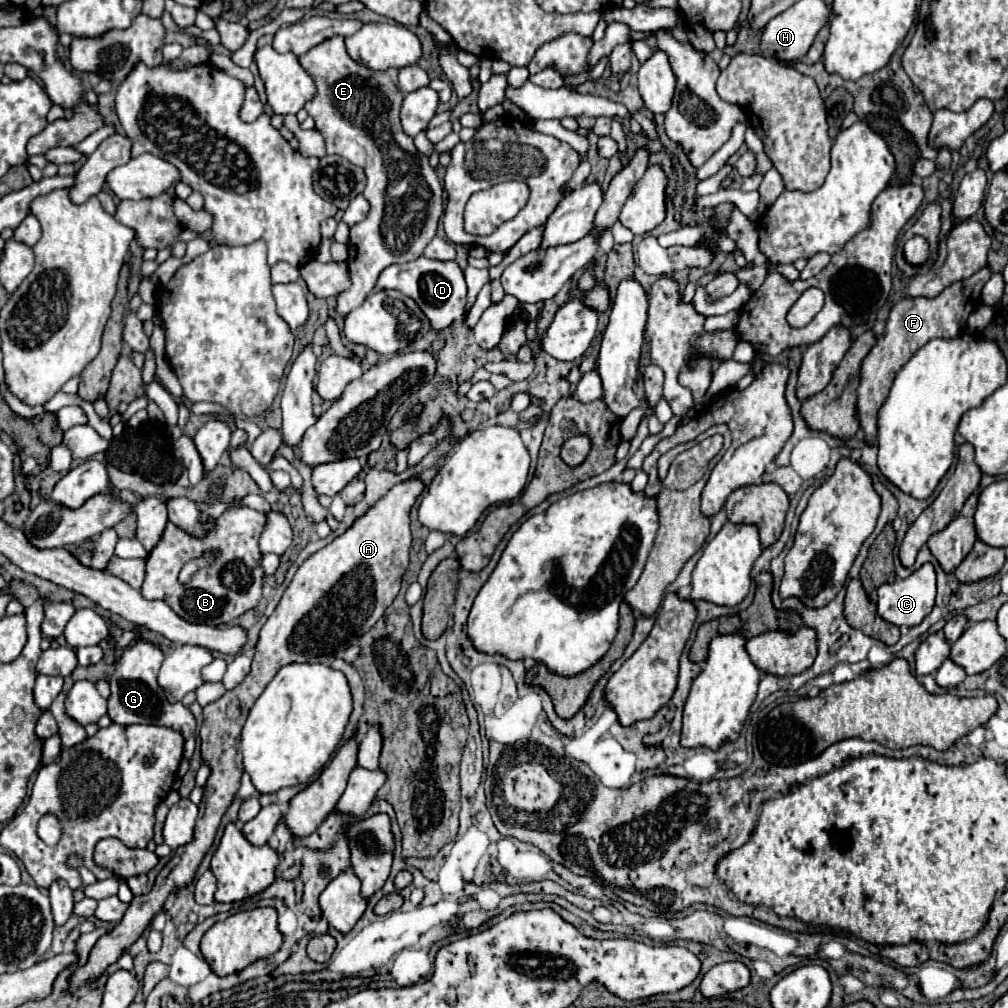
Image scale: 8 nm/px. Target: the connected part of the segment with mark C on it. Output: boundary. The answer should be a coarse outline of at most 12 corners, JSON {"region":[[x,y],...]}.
{"region":[[924,563],[878,589],[878,615],[918,625],[934,607],[936,571]]}

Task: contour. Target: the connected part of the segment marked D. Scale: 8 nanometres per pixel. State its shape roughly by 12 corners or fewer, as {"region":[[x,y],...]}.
{"region":[[418,257],[386,267],[378,289],[416,301],[434,331],[464,317],[456,261]]}

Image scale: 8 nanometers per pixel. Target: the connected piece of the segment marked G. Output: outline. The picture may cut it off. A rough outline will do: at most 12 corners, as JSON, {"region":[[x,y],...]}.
{"region":[[140,639],[110,675],[108,715],[194,736],[188,707],[158,685],[164,651]]}

